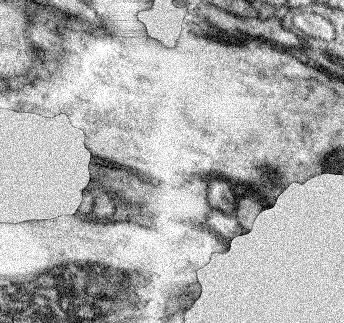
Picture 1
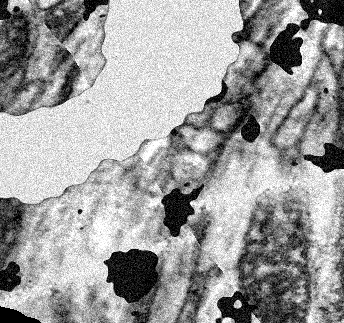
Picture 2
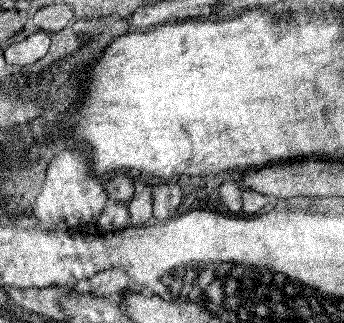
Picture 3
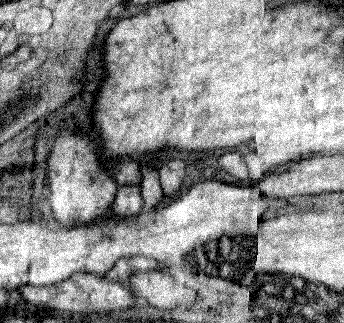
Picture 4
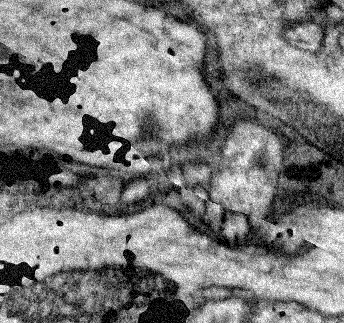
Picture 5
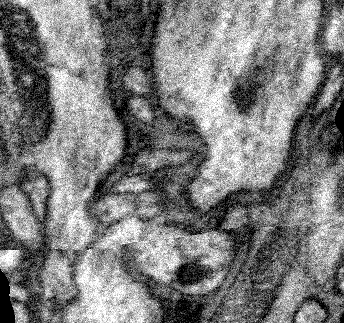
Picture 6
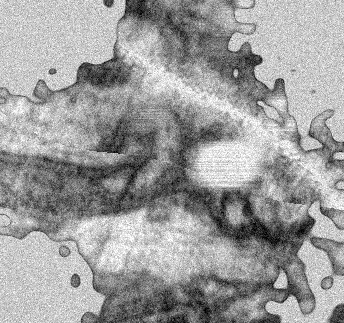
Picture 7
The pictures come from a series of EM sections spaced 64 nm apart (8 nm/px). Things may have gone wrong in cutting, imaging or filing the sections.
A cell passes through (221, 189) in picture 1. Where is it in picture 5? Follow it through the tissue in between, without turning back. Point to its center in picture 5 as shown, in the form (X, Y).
(197, 174)

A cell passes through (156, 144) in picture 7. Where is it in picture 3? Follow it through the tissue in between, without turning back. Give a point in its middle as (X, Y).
(168, 197)

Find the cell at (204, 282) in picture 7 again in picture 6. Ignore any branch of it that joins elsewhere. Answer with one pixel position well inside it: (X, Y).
(38, 195)

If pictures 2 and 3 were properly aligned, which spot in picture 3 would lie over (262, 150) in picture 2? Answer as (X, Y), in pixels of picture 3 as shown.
(129, 267)

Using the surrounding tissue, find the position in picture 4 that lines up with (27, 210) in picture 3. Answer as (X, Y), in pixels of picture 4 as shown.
(38, 212)

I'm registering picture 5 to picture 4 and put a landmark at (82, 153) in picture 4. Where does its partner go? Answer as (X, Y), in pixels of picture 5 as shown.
(243, 160)

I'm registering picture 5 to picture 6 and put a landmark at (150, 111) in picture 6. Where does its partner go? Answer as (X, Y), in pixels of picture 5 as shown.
(141, 173)

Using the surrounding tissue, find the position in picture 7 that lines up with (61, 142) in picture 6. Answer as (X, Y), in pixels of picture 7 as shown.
(167, 266)

